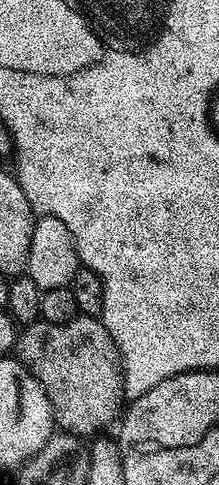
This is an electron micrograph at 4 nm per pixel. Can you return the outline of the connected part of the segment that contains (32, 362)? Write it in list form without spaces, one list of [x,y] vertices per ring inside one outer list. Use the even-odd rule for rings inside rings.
[[[77,316],[65,324],[40,320],[24,325],[17,357],[45,388],[60,431],[94,435],[98,426],[107,426],[120,417],[125,406],[123,359],[100,319]]]

